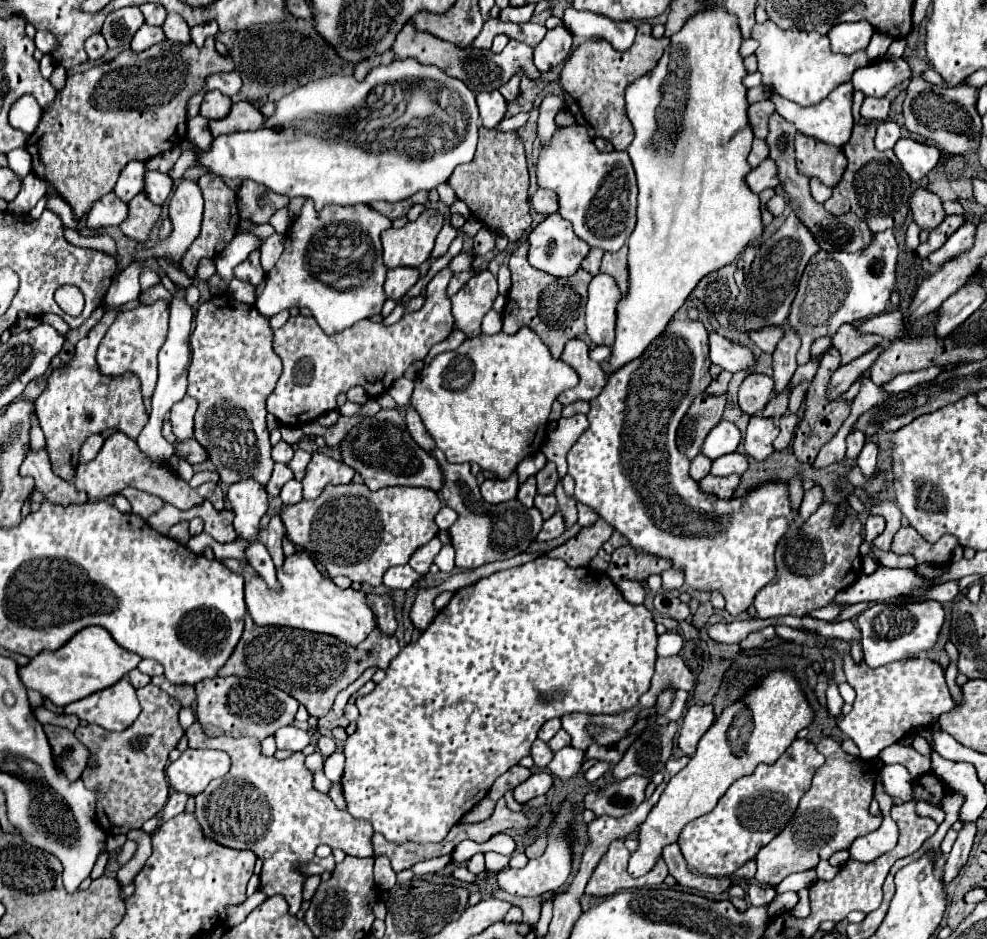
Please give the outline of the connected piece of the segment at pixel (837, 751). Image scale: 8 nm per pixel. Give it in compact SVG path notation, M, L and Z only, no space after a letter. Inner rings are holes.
M823 738L817 750L825 756L825 764L815 772L811 788L799 800L793 820L755 856L755 880L761 886L777 886L793 872L815 868L821 860L829 860L835 852L847 850L855 838L877 830L881 824L881 816L871 816L869 812L877 780L875 764L843 752L833 738Z

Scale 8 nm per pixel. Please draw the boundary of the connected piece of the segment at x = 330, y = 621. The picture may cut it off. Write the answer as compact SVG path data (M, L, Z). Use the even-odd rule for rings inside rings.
M297 550L291 556L285 556L281 568L277 568L277 580L281 584L279 592L273 592L265 580L247 564L239 560L221 560L229 566L231 572L245 578L245 604L257 626L291 626L309 632L323 632L337 636L339 640L357 646L367 638L375 628L375 614L367 606L365 594L355 592L353 588L341 590L333 584L331 578L325 578L307 552Z

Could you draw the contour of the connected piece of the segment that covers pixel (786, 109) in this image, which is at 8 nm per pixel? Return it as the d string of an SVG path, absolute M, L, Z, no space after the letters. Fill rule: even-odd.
M849 82L845 84L839 84L825 100L821 100L817 106L809 106L809 108L803 108L795 102L789 102L781 96L775 96L771 94L769 98L773 104L775 104L775 112L781 114L785 120L793 122L795 128L805 134L805 136L811 136L811 138L817 138L825 144L833 144L833 146L843 146L847 144L847 140L851 138L851 130L853 130L853 116L851 116L851 102L853 102L853 86Z

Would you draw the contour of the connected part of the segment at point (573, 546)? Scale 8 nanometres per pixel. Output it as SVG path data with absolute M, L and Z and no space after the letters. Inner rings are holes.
M599 518L593 526L581 528L577 536L569 538L565 544L547 552L547 556L561 558L573 568L587 566L591 562L591 558L597 554L597 550L603 546L603 542L609 540L611 534L613 534L613 526Z

